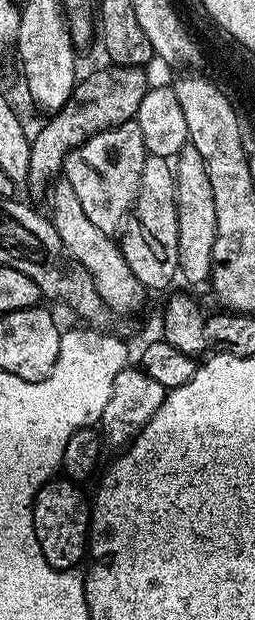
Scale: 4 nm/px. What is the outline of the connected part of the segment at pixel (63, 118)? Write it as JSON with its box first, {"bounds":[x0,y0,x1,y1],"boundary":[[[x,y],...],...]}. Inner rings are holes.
{"bounds":[26,67,150,193],"boundary":[[[107,67],[90,73],[85,80],[83,77],[77,83],[66,106],[62,106],[59,112],[49,115],[44,129],[37,136],[31,137],[32,149],[30,150],[30,174],[26,181],[27,187],[30,186],[34,191],[43,193],[49,187],[50,181],[61,175],[64,159],[79,144],[86,142],[91,136],[106,128],[113,128],[114,125],[135,117],[138,106],[150,87],[147,71],[144,68]]]}

